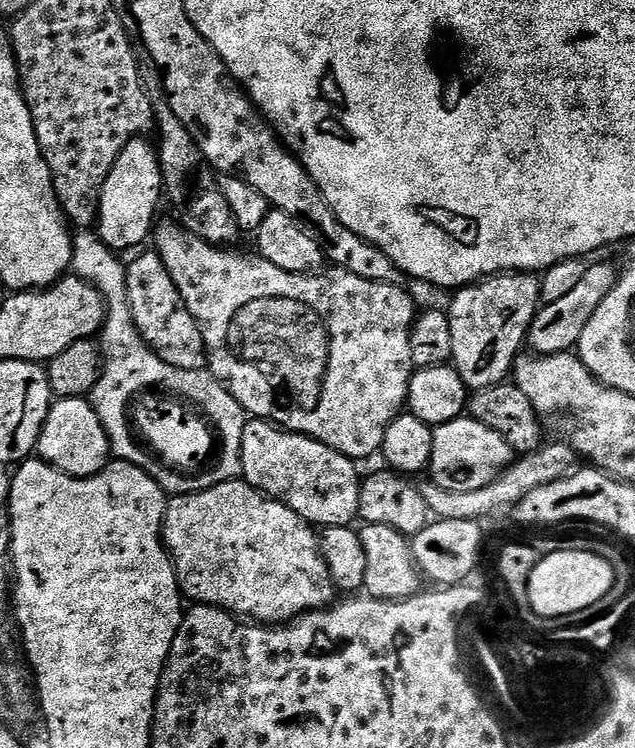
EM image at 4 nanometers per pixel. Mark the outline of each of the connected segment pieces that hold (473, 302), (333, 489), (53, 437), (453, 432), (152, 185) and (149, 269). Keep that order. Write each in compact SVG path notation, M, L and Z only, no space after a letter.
M501 272L499 276L486 276L467 285L453 296L456 297L446 311L450 338L454 341L451 363L456 373L470 390L505 383L516 357L525 347L536 313L542 307L540 276L531 272Z
M252 418L244 425L241 458L243 479L265 496L283 502L311 525L321 529L347 528L353 523L352 519L355 521L359 517L361 473L356 473L357 465L349 456L334 451L330 446L298 432L289 432L269 421Z
M66 396L53 403L42 426L38 456L39 459L52 465L56 471L81 478L96 476L110 462L108 435L98 414L87 399Z
M461 418L435 425L432 437L434 438L434 450L430 465L430 473L432 472L430 480L442 490L466 490L467 492L482 490L482 486L490 486L490 482L497 480L514 460L512 447L497 432L482 426L482 422L471 418Z
M144 138L132 140L122 150L122 154L118 154L118 162L114 162L114 166L110 170L110 178L106 178L106 186L102 186L98 217L99 238L102 242L106 242L106 246L110 246L113 252L124 254L127 248L136 248L147 236L149 239L153 235L154 225L157 223L156 211L160 208L160 196L162 200L163 182L157 149L153 145L151 148Z
M148 250L145 256L137 258L128 269L128 303L127 311L134 318L140 331L140 337L148 343L149 348L170 366L178 370L205 370L209 367L208 351L202 338L202 330L190 314L186 302L182 302L182 294L178 286L174 286L174 278L170 278L170 270L162 262L155 251Z

